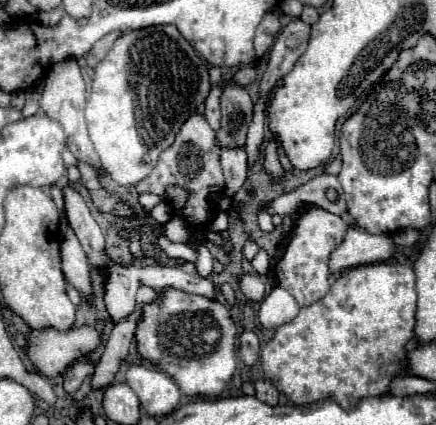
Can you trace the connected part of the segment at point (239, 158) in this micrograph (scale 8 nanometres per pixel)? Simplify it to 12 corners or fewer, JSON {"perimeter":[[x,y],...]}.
{"perimeter":[[224,149],[220,165],[226,195],[232,197],[246,181],[246,151]]}

